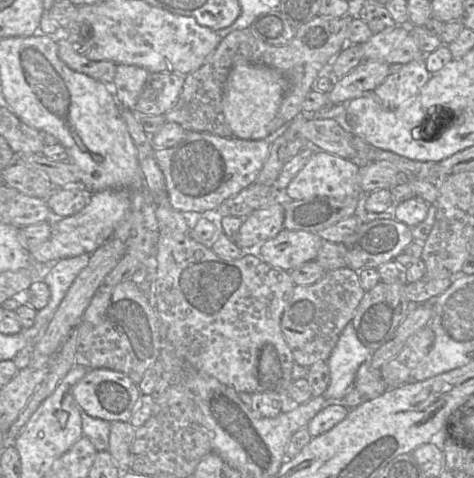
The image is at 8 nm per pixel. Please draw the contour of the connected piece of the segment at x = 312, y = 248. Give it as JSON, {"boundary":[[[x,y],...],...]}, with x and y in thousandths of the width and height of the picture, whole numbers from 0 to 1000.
{"boundary":[[[595,479],[578,498],[551,508],[540,525],[570,556],[612,567],[639,550],[662,546],[679,506],[669,487]]]}

